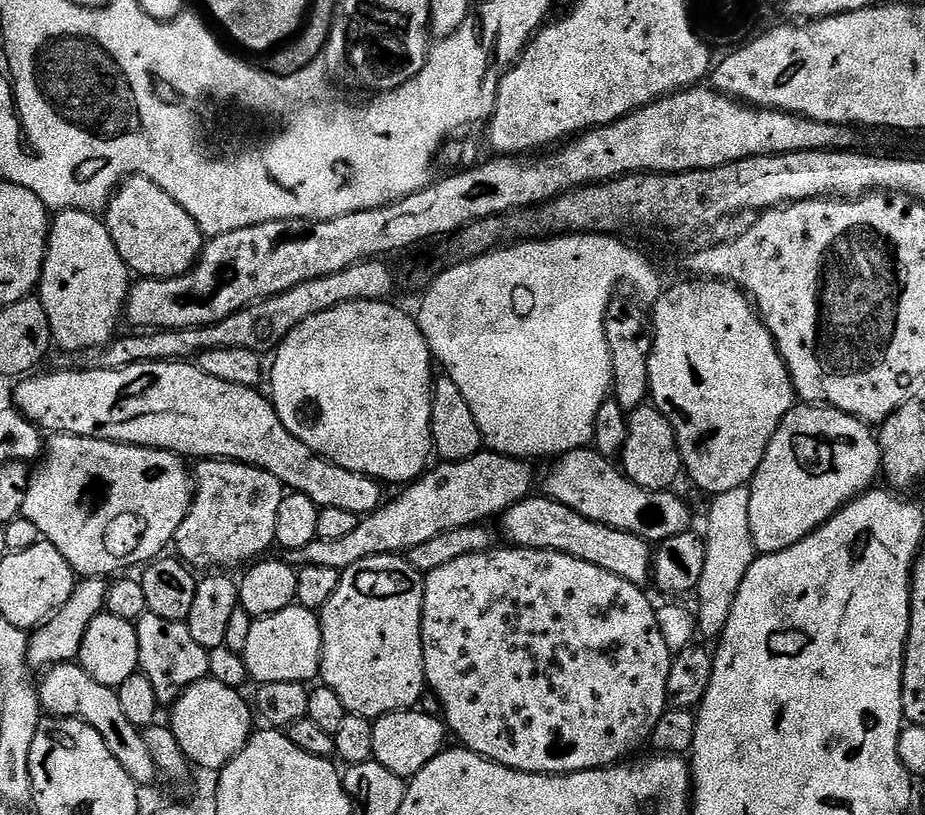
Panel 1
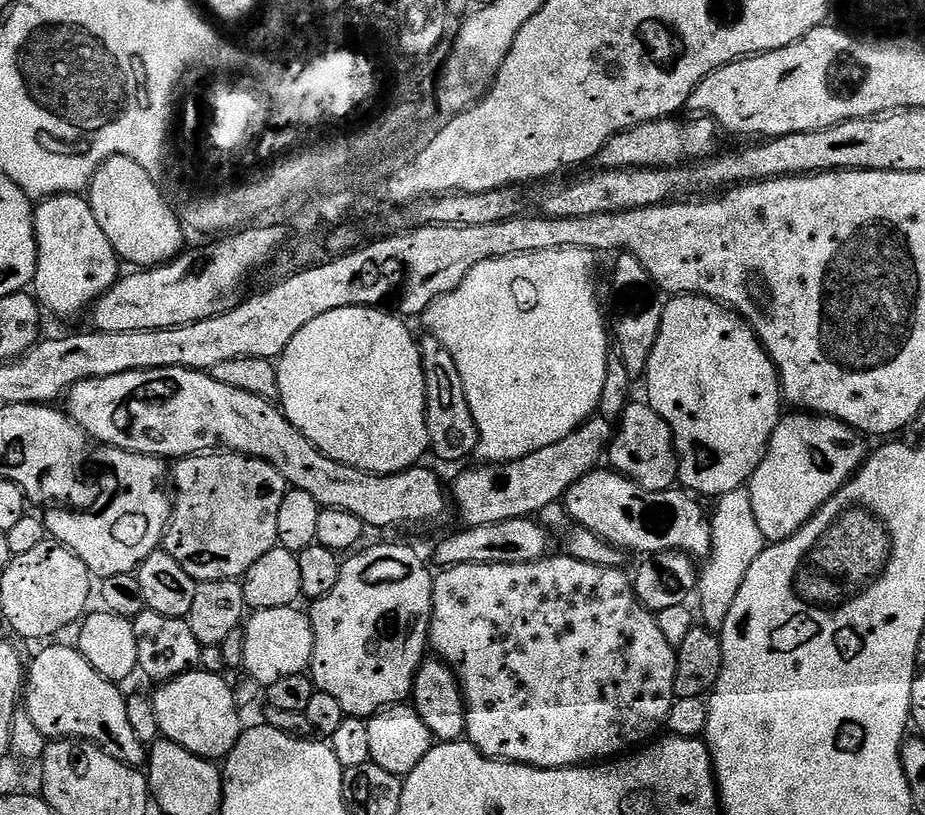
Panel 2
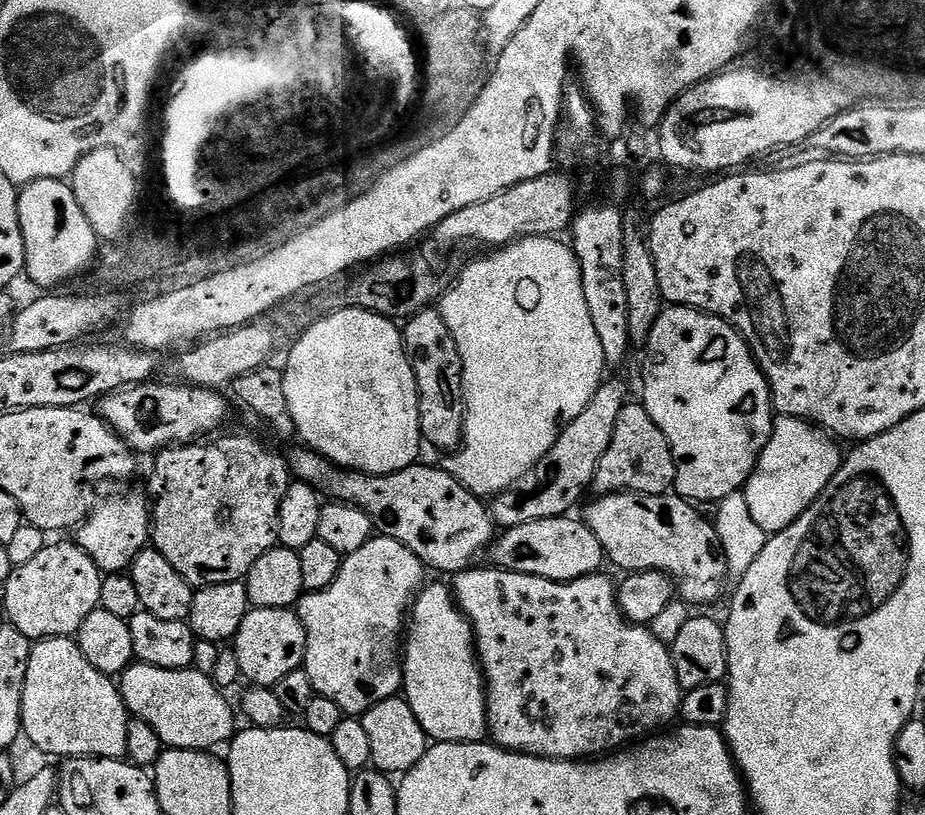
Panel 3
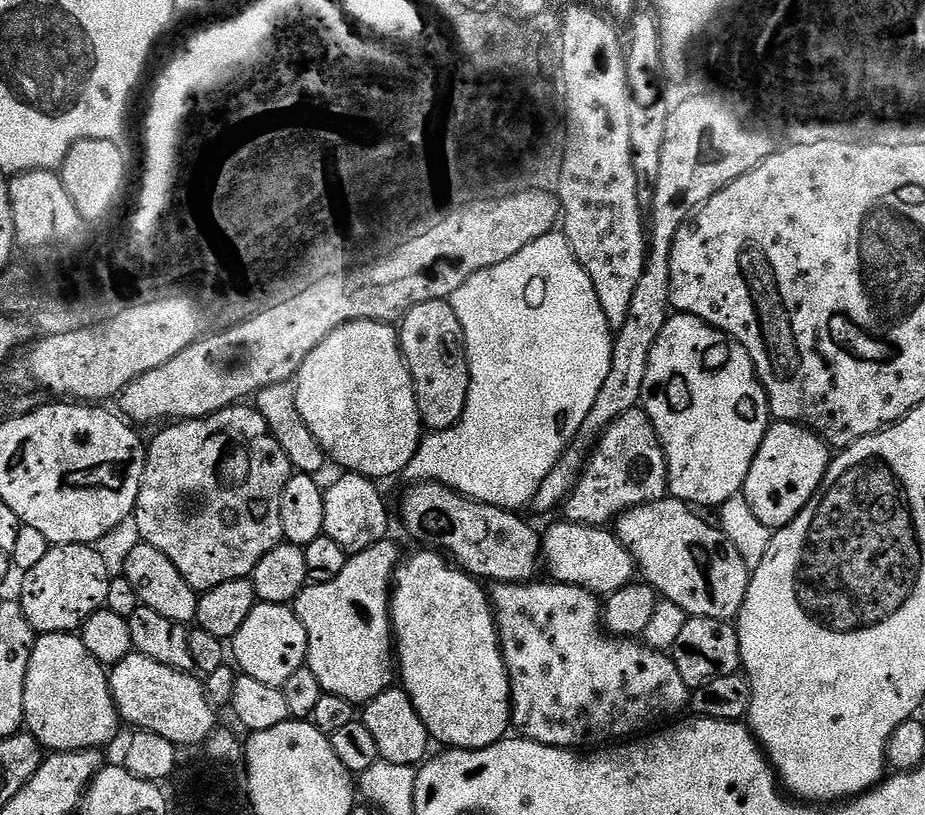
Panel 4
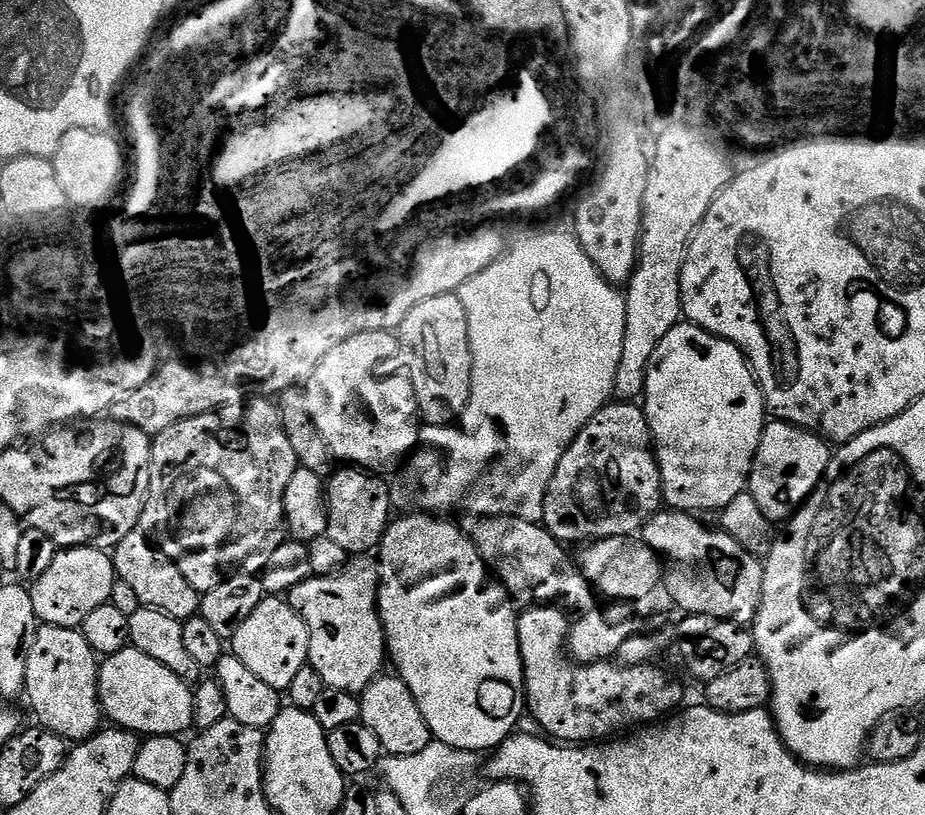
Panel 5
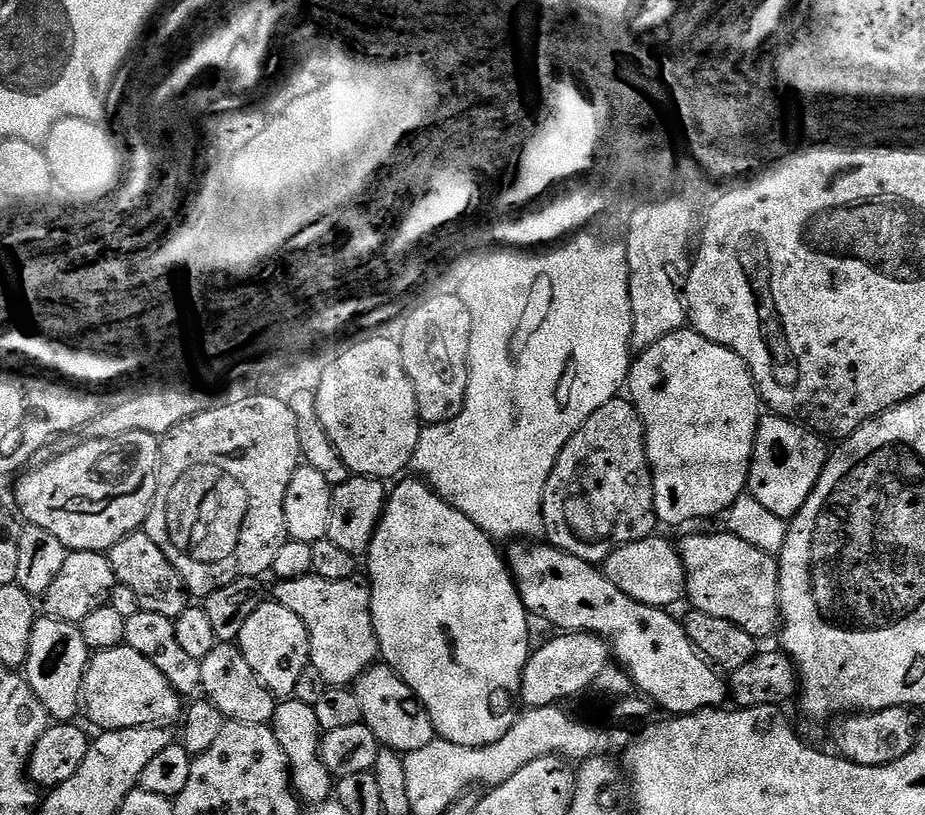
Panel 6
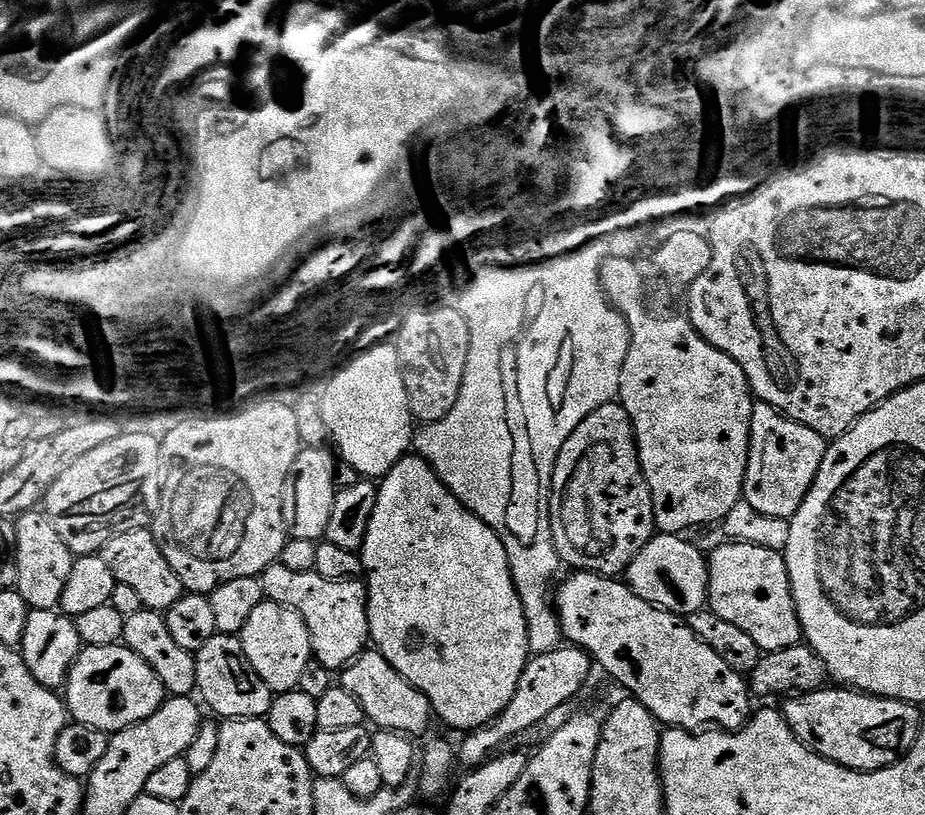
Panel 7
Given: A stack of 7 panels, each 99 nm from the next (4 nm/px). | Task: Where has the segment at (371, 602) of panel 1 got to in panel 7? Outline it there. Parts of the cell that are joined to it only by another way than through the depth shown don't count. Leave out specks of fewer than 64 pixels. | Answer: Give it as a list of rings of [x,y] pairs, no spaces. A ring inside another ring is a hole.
[[[279,562],[271,564],[260,573],[260,585],[265,597],[276,604],[292,608],[306,622],[310,634],[312,655],[322,666],[329,670],[343,670],[369,647],[368,634],[368,597],[369,589],[363,579],[346,582],[330,582],[317,572],[298,574],[286,570]]]

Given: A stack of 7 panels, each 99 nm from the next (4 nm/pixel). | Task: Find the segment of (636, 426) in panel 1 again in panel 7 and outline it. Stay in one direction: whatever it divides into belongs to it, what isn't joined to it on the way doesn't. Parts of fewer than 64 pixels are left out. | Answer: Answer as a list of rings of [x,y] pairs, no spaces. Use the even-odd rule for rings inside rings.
[[[613,402],[598,406],[598,410],[587,416],[576,427],[574,434],[566,438],[566,446],[562,446],[554,466],[548,509],[556,553],[572,570],[597,572],[600,576],[613,578],[623,577],[630,562],[652,541],[653,536],[657,535],[654,502],[640,465],[640,455],[636,449],[636,431],[623,404]]]

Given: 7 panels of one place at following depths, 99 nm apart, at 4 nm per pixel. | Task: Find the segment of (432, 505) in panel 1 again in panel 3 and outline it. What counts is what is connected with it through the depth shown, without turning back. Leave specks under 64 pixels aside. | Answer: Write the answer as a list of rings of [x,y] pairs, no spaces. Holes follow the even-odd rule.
[[[605,379],[594,394],[594,398],[590,398],[586,410],[582,410],[582,414],[578,414],[578,418],[574,418],[574,422],[570,422],[560,431],[558,442],[554,442],[554,446],[546,454],[546,458],[542,458],[542,462],[534,465],[521,480],[491,501],[490,511],[492,519],[496,521],[497,525],[501,529],[513,528],[522,526],[526,522],[538,522],[542,518],[569,515],[573,511],[572,507],[587,492],[590,492],[592,480],[596,477],[598,470],[598,462],[602,462],[602,454],[606,454],[606,450],[610,446],[610,438],[614,438],[614,430],[618,426],[618,414],[622,414],[625,404],[629,403],[629,400],[626,381]]]

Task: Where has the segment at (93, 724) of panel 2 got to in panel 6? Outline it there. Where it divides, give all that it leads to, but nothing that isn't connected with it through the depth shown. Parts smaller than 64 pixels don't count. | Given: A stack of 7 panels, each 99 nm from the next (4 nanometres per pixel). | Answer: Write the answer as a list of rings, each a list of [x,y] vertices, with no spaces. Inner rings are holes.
[[[37,619],[30,638],[30,654],[26,665],[28,685],[38,694],[38,702],[56,722],[72,722],[82,708],[84,672],[88,668],[90,650],[79,627],[65,620]]]

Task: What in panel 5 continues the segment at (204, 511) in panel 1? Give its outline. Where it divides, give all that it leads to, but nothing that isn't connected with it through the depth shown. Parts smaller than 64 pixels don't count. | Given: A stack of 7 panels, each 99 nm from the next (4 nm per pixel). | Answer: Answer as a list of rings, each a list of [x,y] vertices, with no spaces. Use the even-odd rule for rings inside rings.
[[[248,398],[239,404],[205,410],[201,416],[192,415],[171,424],[152,440],[150,486],[138,528],[162,554],[168,550],[166,534],[172,532],[170,522],[176,524],[170,510],[170,492],[182,492],[182,482],[186,482],[188,492],[188,478],[196,476],[204,468],[212,468],[212,474],[226,480],[226,486],[234,486],[234,490],[240,492],[238,500],[242,502],[242,514],[236,540],[222,552],[200,552],[200,558],[194,556],[174,561],[174,566],[182,570],[182,578],[186,578],[186,582],[201,594],[214,590],[214,586],[222,586],[222,582],[231,576],[263,573],[266,562],[270,562],[270,554],[285,542],[286,486],[290,478],[294,478],[298,465],[294,446],[290,446],[290,438],[286,438],[280,421],[280,409],[270,401],[268,398]]]

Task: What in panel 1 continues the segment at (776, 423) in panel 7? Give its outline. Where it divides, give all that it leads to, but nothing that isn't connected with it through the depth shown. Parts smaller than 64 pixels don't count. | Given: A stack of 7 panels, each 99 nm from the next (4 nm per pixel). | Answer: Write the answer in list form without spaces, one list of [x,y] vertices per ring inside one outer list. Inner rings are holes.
[[[814,404],[791,408],[750,485],[750,534],[757,553],[781,552],[802,542],[857,496],[869,491],[882,472],[880,453],[877,433],[858,417]]]

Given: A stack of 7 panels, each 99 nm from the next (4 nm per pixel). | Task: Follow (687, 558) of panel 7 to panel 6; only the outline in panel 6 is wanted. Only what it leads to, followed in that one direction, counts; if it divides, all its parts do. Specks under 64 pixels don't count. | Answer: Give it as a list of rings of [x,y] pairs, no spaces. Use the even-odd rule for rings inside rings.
[[[660,534],[647,536],[644,540],[630,542],[621,548],[615,548],[604,561],[602,571],[622,594],[626,594],[634,602],[642,602],[646,606],[671,609],[686,596],[684,563],[680,557],[679,547],[675,543],[663,540]]]

